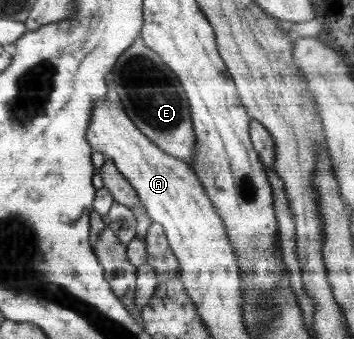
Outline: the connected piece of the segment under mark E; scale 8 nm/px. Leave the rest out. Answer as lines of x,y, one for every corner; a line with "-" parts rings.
137,37
113,66
115,91
129,120
141,133
155,142
165,153
188,164
193,163
196,137
191,123
189,102
179,78
161,59
153,49
144,45
141,37

